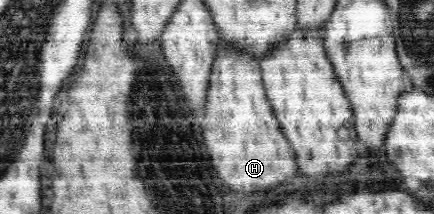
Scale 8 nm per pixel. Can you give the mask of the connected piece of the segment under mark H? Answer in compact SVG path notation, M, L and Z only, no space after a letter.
M220 41L211 73L202 126L210 130L204 132L204 140L210 162L222 182L230 190L250 194L294 178L298 174L296 158L292 158L292 148L280 132L272 105L266 98L260 62L227 48Z

